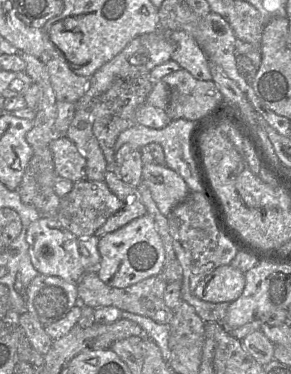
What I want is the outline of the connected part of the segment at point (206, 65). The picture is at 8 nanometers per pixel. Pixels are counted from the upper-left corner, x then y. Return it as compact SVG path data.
M185 31L169 32L169 39L175 45L175 51L172 54L171 60L177 62L182 69L187 70L198 80L212 80L210 62L196 40L189 33Z

